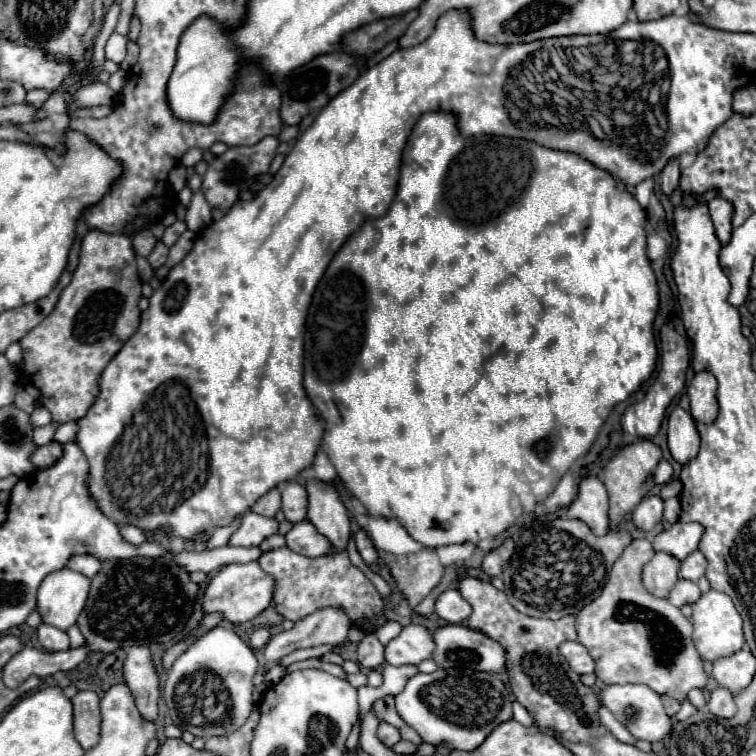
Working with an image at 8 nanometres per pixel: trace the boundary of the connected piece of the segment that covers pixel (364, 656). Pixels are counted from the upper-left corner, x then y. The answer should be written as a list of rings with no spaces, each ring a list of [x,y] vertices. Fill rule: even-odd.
[[[367,634],[361,642],[359,642],[359,666],[369,668],[369,670],[377,670],[383,662],[385,662],[385,646],[375,638],[375,634]]]

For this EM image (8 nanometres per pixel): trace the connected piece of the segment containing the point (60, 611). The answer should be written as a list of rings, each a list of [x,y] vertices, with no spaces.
[[[69,568],[51,572],[51,576],[47,576],[39,586],[37,594],[37,608],[43,622],[61,630],[73,626],[87,600],[89,584],[91,580],[87,580],[87,576]]]

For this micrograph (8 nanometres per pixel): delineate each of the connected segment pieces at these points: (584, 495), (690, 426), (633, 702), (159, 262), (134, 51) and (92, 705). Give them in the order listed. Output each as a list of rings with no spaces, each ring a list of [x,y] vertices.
[[[587,476],[581,480],[579,494],[569,506],[567,516],[583,520],[597,536],[603,536],[609,530],[607,510],[609,510],[609,500],[603,482],[595,476]]]
[[[677,406],[669,414],[667,446],[672,457],[683,466],[698,454],[699,434],[695,428],[695,420],[681,406]]]
[[[623,684],[623,686],[605,686],[599,696],[601,704],[611,710],[611,714],[629,728],[635,738],[647,742],[659,742],[671,732],[671,718],[665,714],[661,698],[647,686],[641,684]]]
[[[159,242],[157,246],[155,246],[155,250],[149,254],[149,264],[153,266],[153,268],[159,268],[159,266],[163,266],[165,264],[165,260],[167,260],[167,246],[163,244],[163,242]]]
[[[129,40],[129,44],[127,44],[127,58],[119,64],[123,70],[129,70],[135,62],[137,62],[137,56],[139,56],[139,46],[137,46],[137,42],[133,42],[133,40]]]
[[[79,692],[71,702],[75,710],[75,738],[85,750],[89,750],[99,742],[101,732],[99,696],[95,692]]]

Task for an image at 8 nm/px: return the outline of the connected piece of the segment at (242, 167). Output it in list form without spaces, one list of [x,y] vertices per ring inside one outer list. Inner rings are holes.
[[[267,136],[259,144],[253,144],[247,148],[243,148],[243,146],[229,148],[225,154],[219,154],[209,162],[207,172],[203,176],[201,192],[205,194],[205,200],[209,202],[209,206],[213,210],[213,220],[221,220],[231,210],[231,206],[239,200],[239,192],[247,190],[257,180],[257,176],[261,176],[269,170],[269,164],[277,152],[277,146],[279,146],[279,140],[273,136]]]

